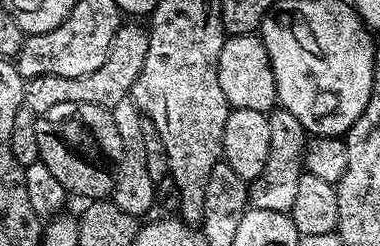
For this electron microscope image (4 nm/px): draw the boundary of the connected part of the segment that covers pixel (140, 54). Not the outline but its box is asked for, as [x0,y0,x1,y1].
[24,22,149,117]

